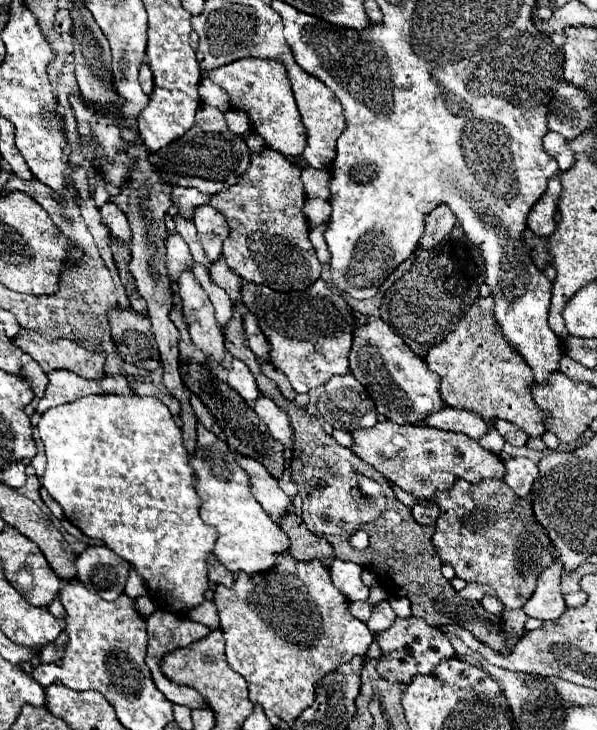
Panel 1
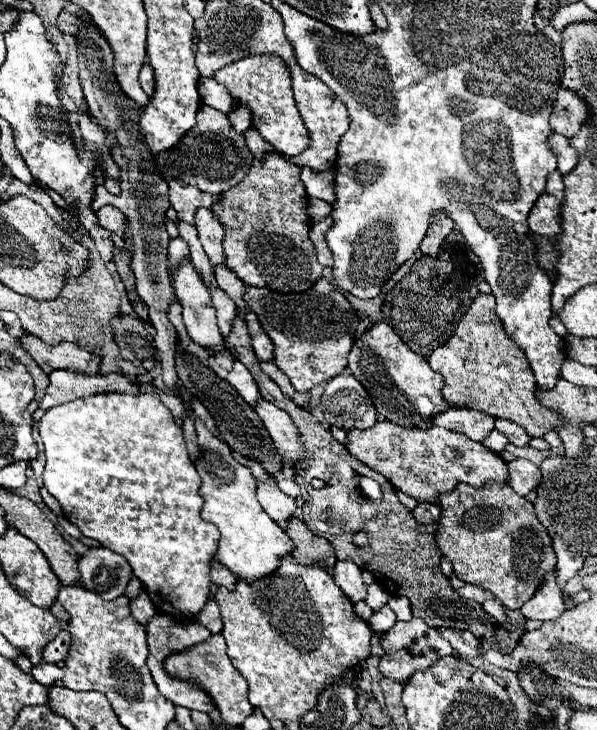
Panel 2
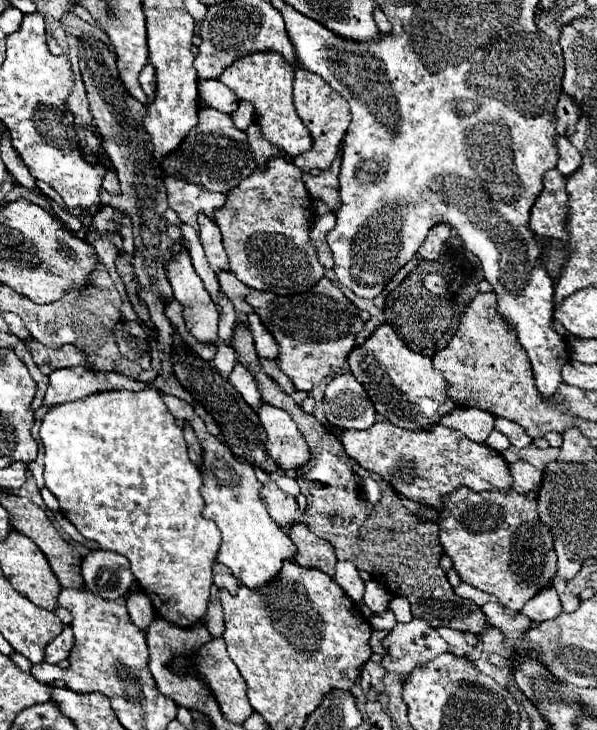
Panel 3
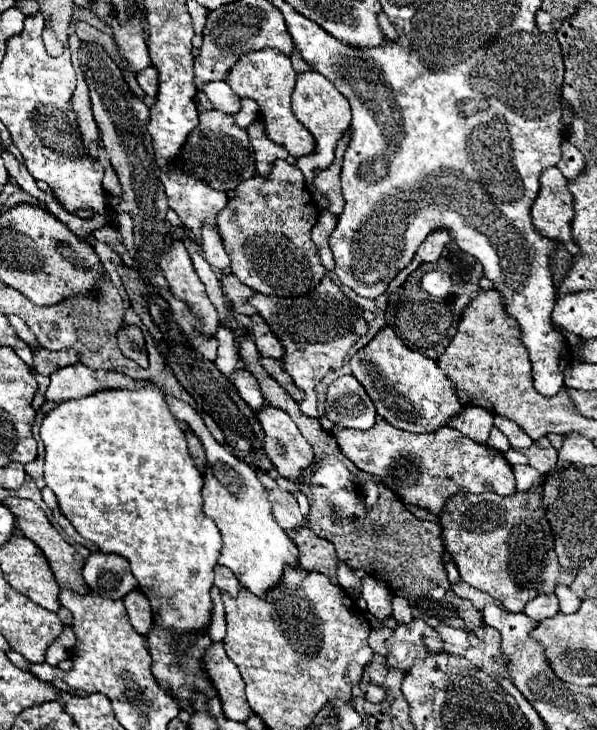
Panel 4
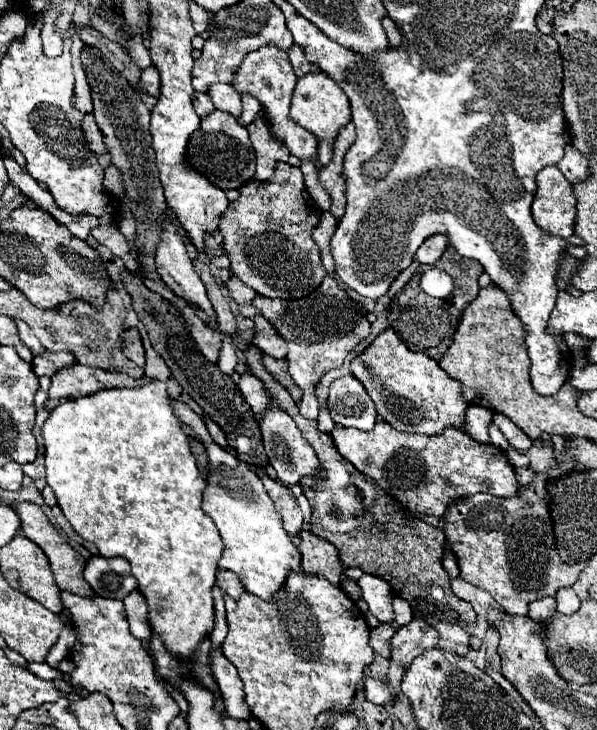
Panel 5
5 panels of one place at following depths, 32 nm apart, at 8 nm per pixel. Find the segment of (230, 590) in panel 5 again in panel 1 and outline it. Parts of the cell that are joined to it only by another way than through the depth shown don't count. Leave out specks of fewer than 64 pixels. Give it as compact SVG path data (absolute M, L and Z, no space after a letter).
M214 554L208 556L208 578L214 582L214 584L224 584L224 586L232 586L234 582L234 574L230 570L226 570Z

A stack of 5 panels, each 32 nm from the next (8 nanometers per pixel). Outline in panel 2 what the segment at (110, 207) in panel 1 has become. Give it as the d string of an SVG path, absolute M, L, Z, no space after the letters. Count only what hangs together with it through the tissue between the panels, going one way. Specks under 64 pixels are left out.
M102 206L98 210L98 222L100 226L108 228L114 236L124 238L124 234L128 232L128 224L126 224L126 216L116 208L116 206Z

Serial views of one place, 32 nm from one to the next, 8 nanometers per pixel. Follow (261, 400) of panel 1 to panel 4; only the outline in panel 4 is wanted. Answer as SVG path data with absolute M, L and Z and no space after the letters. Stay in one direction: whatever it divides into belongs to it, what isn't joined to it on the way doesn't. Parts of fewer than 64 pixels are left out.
M266 404L258 412L258 418L266 434L266 456L276 464L280 476L288 480L298 480L308 464L312 464L314 460L310 444L304 440L294 420L280 408Z

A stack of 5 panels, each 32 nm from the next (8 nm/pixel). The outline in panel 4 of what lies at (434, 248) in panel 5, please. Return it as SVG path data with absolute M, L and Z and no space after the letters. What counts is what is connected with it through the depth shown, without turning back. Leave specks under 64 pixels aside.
M438 228L436 232L428 234L428 238L422 242L422 246L418 248L418 256L422 262L436 262L440 258L442 248L446 246L446 242L450 240L450 234L446 228Z

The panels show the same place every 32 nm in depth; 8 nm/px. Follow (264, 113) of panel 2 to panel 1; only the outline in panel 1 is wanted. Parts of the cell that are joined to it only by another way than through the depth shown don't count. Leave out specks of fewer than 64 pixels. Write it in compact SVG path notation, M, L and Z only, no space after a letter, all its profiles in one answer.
M242 58L230 62L226 66L214 68L212 72L202 72L202 78L220 84L230 98L230 110L244 110L250 118L250 130L266 140L266 146L284 154L298 156L306 148L306 132L292 96L290 82L286 78L286 70L276 60L260 60L260 58Z

